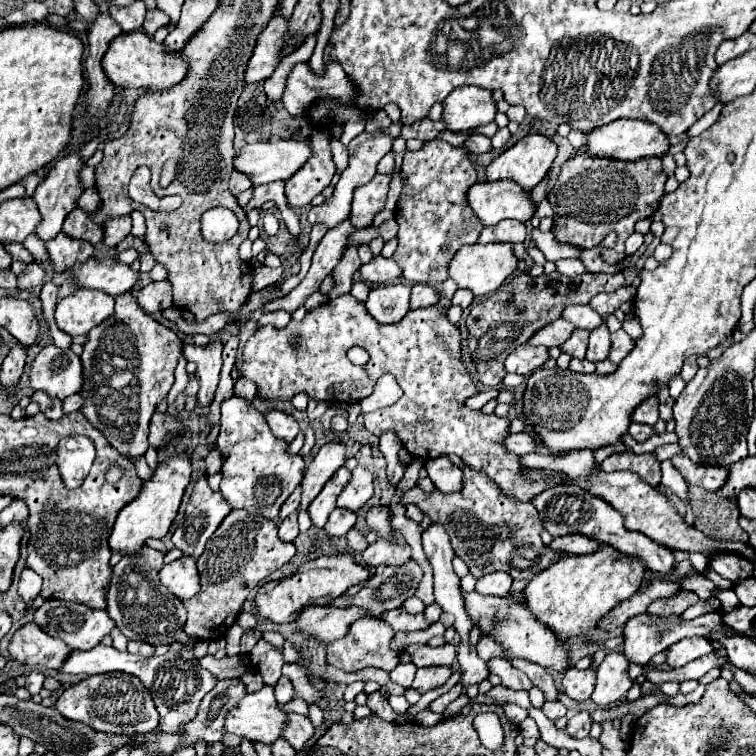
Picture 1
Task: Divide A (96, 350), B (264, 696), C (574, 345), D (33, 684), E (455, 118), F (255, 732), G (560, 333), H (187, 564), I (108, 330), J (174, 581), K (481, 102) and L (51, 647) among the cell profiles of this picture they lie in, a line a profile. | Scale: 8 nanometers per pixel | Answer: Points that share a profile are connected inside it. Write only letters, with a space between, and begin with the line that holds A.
A I
B F
C
D
E K
G
H J
L

